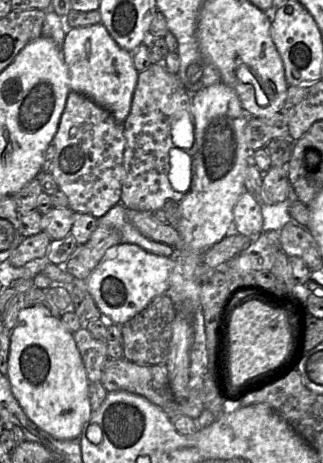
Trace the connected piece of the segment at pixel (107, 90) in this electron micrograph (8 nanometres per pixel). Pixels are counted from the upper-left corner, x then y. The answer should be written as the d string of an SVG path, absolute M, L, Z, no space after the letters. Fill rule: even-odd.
M101 22L72 28L65 36L62 52L69 70L71 91L92 99L123 123L130 112L138 79L132 53L119 47Z

